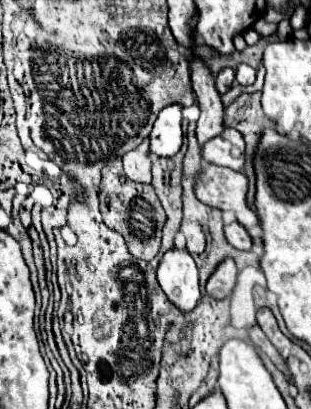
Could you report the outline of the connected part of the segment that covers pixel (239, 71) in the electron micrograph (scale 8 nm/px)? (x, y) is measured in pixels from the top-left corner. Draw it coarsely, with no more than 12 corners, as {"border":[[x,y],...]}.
{"border":[[248,64],[236,68],[238,84],[252,84],[256,70]]}

